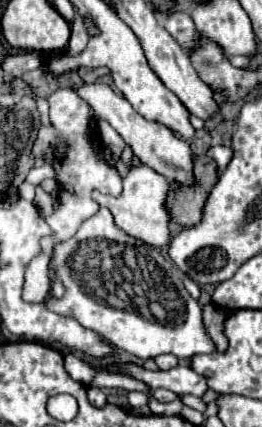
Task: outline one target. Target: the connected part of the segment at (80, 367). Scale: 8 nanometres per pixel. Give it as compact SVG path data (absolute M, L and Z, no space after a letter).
M67 354L65 356L65 370L69 372L69 376L75 380L75 382L81 382L81 384L89 384L93 380L93 376L97 374L91 366L87 366L85 362L81 362L77 356L73 354Z

